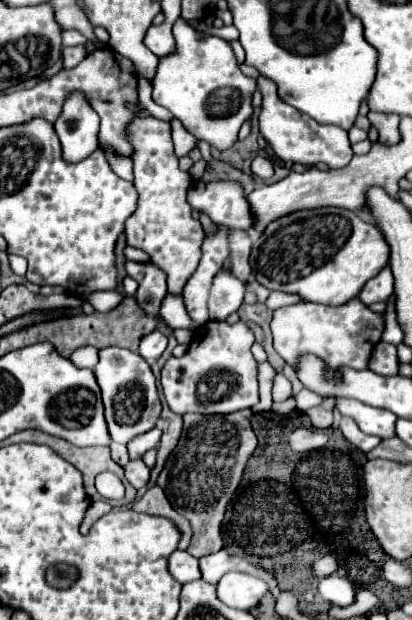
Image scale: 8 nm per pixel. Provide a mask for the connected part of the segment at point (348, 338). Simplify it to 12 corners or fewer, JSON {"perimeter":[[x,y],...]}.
{"perimeter":[[360,299],[296,303],[274,311],[276,353],[326,377],[368,369],[382,313]]}

